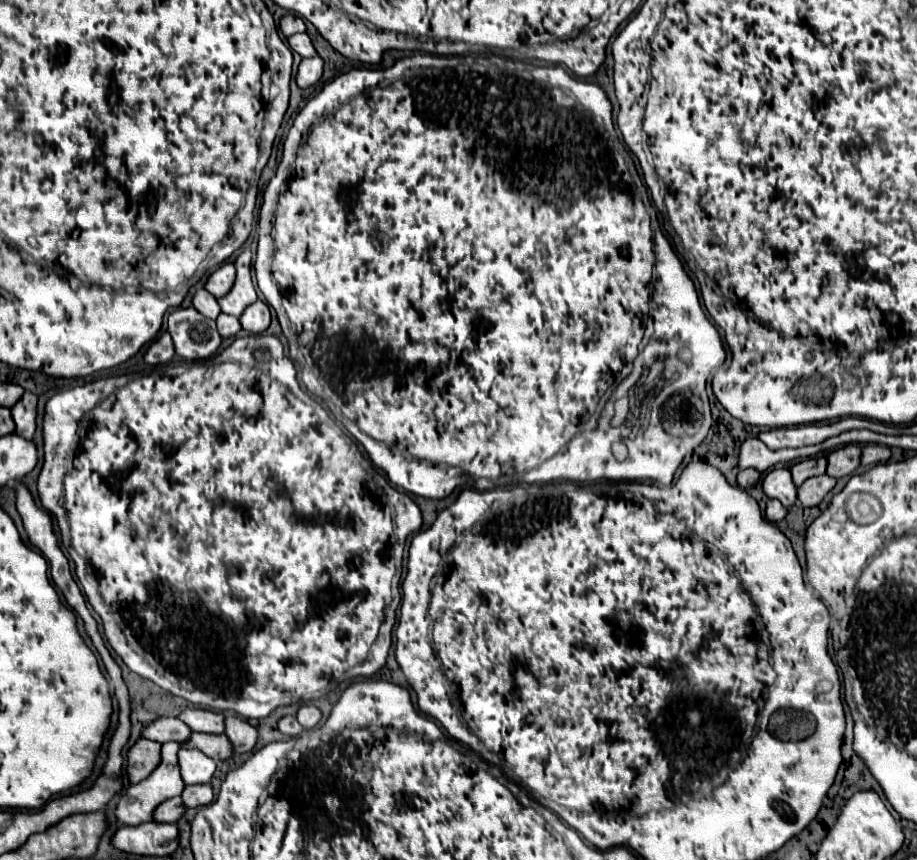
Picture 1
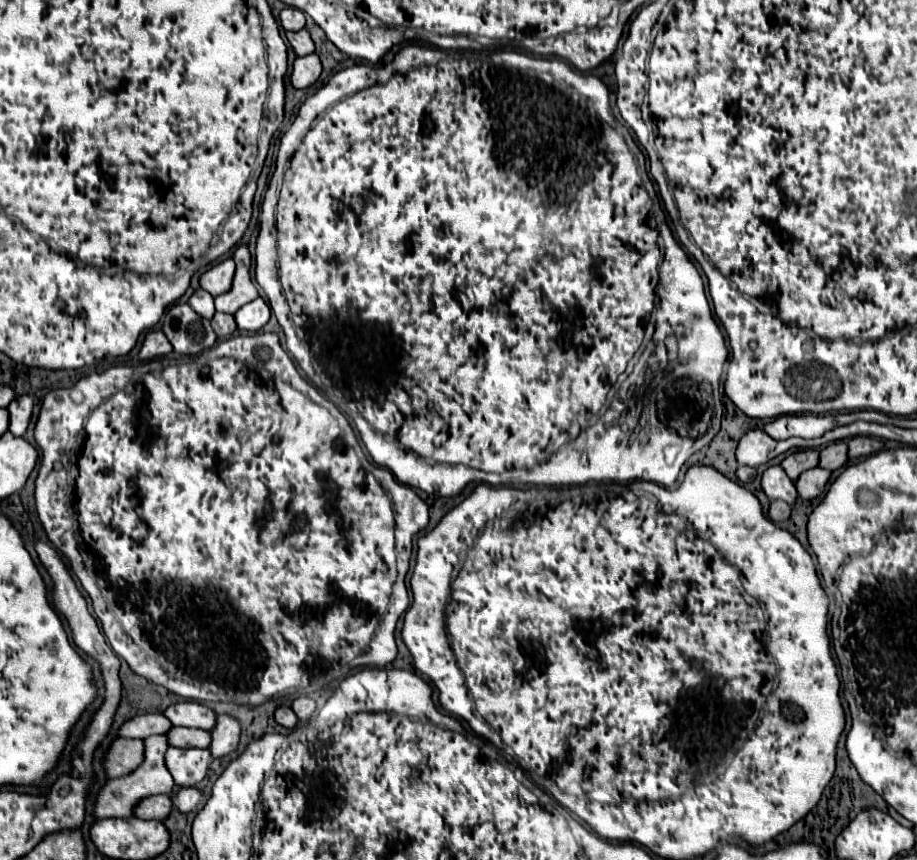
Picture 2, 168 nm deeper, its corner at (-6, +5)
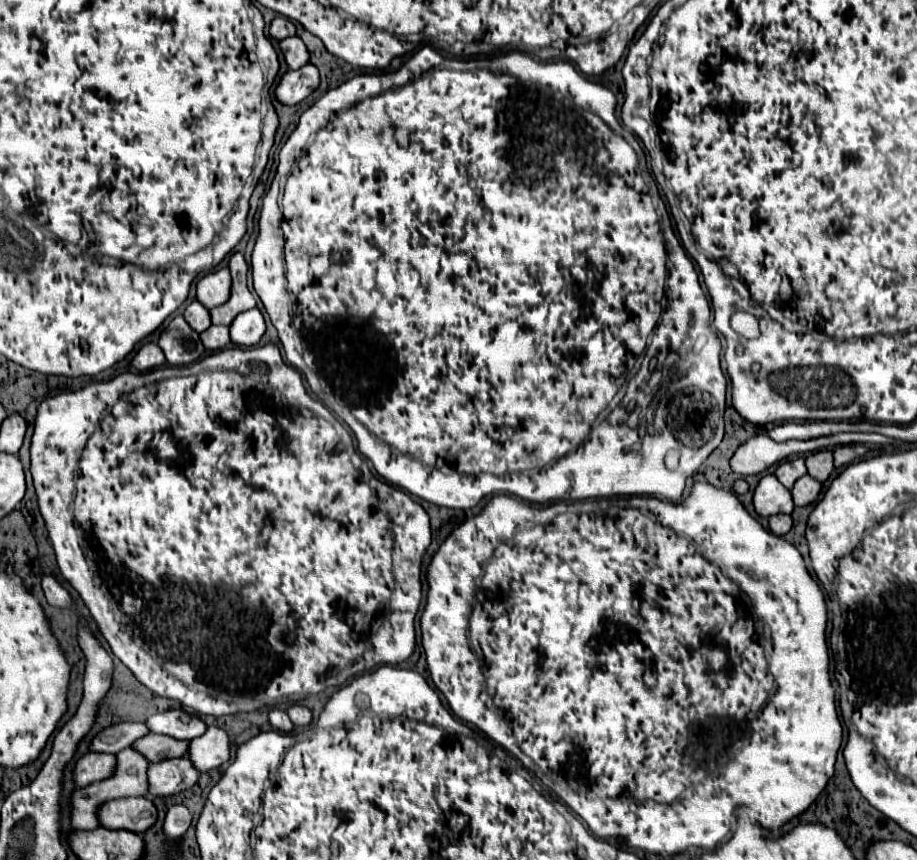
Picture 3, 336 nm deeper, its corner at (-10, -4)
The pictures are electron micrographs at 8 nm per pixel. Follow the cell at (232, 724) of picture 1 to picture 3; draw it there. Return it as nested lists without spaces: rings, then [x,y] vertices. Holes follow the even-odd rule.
[[[208,727],[204,735],[188,743],[186,757],[200,773],[220,767],[230,759],[230,741],[226,731],[220,727]]]

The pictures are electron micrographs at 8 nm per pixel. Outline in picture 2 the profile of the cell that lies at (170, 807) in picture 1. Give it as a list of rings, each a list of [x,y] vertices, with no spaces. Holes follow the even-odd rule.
[[[150,796],[148,800],[142,800],[138,808],[134,808],[134,816],[146,818],[146,820],[166,820],[174,808],[174,802],[170,796]]]

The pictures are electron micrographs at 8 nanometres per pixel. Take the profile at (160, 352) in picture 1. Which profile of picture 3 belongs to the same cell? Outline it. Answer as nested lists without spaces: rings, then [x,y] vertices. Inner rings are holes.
[[[146,343],[146,345],[142,345],[140,349],[138,349],[138,353],[132,357],[132,361],[130,361],[130,365],[134,367],[134,369],[138,369],[138,371],[150,371],[150,369],[154,369],[154,367],[160,367],[160,365],[164,365],[166,363],[166,359],[164,359],[164,353],[162,353],[162,349],[158,349],[158,345],[156,343]]]

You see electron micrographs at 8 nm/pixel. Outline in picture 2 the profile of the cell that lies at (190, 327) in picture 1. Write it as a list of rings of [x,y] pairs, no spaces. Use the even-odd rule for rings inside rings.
[[[174,304],[162,318],[162,330],[170,338],[174,352],[196,356],[216,344],[216,332],[208,318],[196,314],[190,304]]]

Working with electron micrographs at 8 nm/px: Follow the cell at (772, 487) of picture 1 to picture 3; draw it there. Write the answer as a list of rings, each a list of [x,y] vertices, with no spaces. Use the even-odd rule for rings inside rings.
[[[766,475],[754,489],[754,511],[760,517],[770,517],[778,513],[792,513],[794,503],[790,491],[774,477]]]

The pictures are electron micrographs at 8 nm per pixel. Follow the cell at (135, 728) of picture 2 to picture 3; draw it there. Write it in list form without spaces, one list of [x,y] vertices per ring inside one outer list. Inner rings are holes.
[[[114,723],[92,739],[90,751],[116,755],[118,751],[128,749],[132,741],[136,741],[138,737],[144,737],[146,733],[148,729],[144,723]]]

